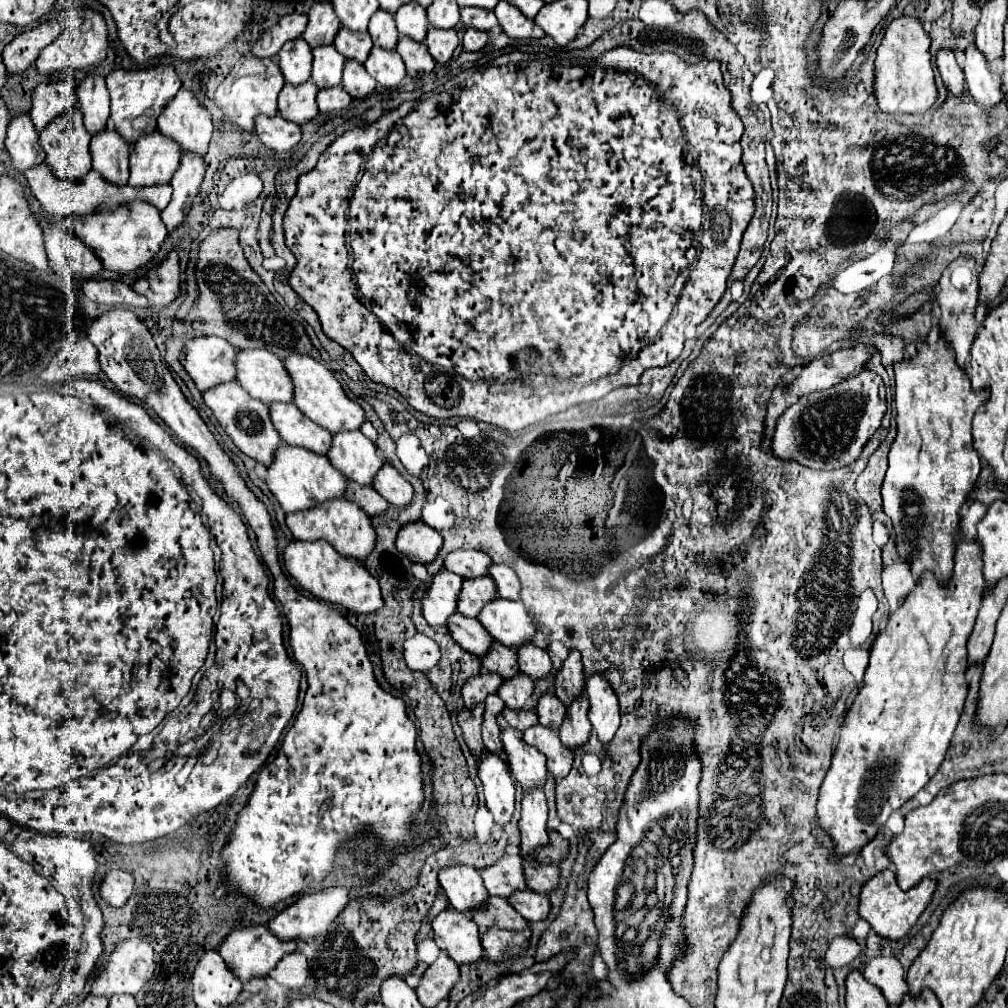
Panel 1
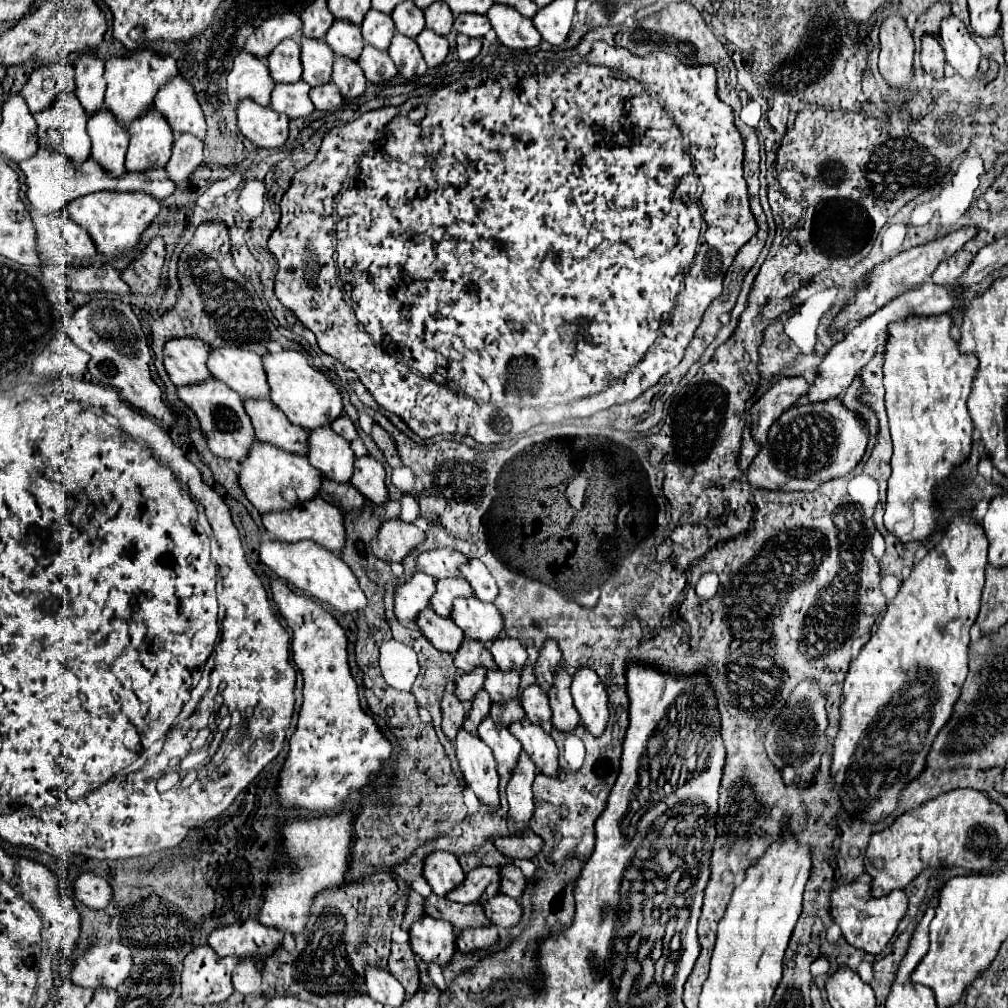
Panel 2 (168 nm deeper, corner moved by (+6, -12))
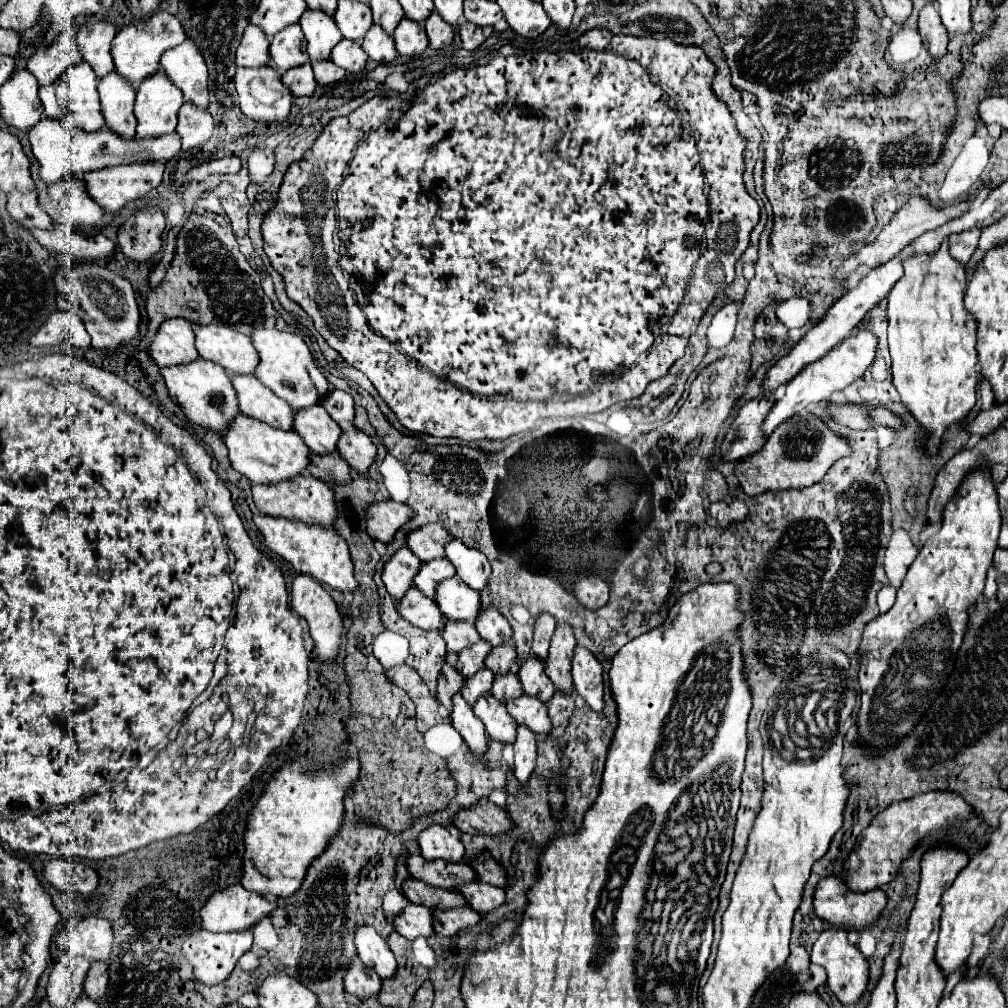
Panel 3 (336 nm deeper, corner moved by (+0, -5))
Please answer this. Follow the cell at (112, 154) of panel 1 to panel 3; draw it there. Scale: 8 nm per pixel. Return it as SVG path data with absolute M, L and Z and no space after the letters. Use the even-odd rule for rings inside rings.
M111 72L105 80L99 82L99 98L105 126L127 140L133 138L137 124L133 116L133 88L129 88L129 84L125 84L117 72Z

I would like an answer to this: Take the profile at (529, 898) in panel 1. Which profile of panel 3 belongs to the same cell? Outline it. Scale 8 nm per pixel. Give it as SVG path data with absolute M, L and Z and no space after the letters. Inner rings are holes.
M485 882L465 884L465 888L461 888L461 894L469 900L469 906L479 914L489 914L505 904L505 890Z

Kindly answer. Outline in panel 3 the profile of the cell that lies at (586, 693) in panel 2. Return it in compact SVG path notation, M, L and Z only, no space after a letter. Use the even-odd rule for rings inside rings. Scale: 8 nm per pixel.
M577 646L573 654L573 684L577 694L595 710L601 712L605 708L605 692L603 692L603 666L601 662L587 650Z

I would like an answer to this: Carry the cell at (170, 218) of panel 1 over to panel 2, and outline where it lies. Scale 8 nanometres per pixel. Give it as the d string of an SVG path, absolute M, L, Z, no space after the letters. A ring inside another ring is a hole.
M179 135L173 143L171 159L167 161L167 173L175 185L189 185L189 175L199 167L203 161L203 141L195 139L193 135Z

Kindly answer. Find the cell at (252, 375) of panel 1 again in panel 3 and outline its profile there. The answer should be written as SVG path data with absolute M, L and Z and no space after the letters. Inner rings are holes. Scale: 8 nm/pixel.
M199 326L195 344L201 358L223 366L231 374L255 374L259 354L249 336L225 326Z

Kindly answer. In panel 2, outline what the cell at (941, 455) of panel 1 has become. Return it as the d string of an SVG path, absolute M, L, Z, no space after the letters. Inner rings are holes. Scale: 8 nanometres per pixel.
M941 313L933 317L911 315L891 323L887 329L883 381L893 437L893 473L887 489L885 527L903 543L925 539L935 529L939 511L933 505L933 489L971 451L973 423L967 411L967 397L977 359L959 351L957 341L951 337L951 327L951 315ZM897 527L905 527L903 533Z

